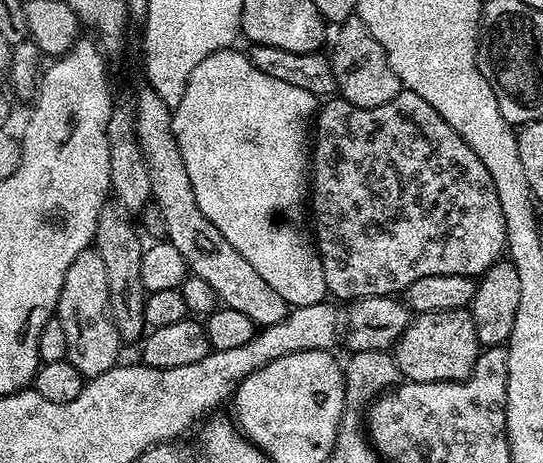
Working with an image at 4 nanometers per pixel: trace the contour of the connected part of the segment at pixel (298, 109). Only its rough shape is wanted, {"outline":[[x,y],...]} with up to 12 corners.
{"outline":[[206,55],[172,109],[202,215],[289,306],[329,296],[318,99]]}

